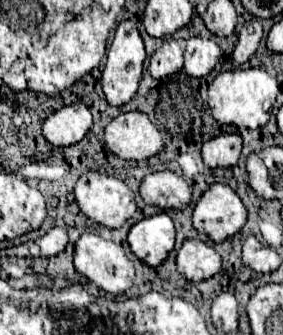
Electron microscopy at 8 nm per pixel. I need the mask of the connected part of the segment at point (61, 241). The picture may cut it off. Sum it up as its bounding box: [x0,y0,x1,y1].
[34,226,68,258]

